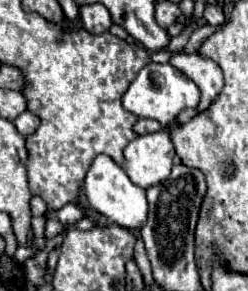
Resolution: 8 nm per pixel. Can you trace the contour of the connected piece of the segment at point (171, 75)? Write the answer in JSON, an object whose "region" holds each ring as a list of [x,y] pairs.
{"region":[[[149,63],[145,65],[137,79],[129,85],[129,89],[123,95],[123,107],[131,113],[135,113],[139,119],[155,119],[163,127],[167,127],[183,109],[197,107],[199,103],[199,87],[179,69],[175,69],[169,63]]]}

